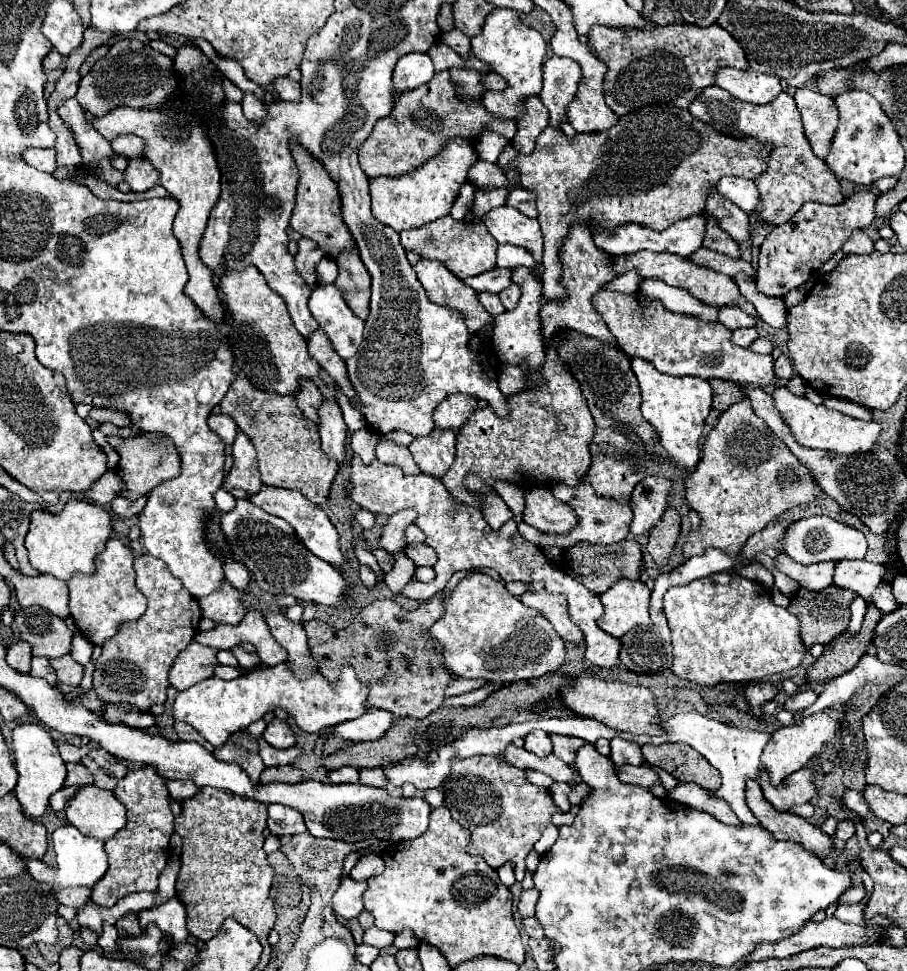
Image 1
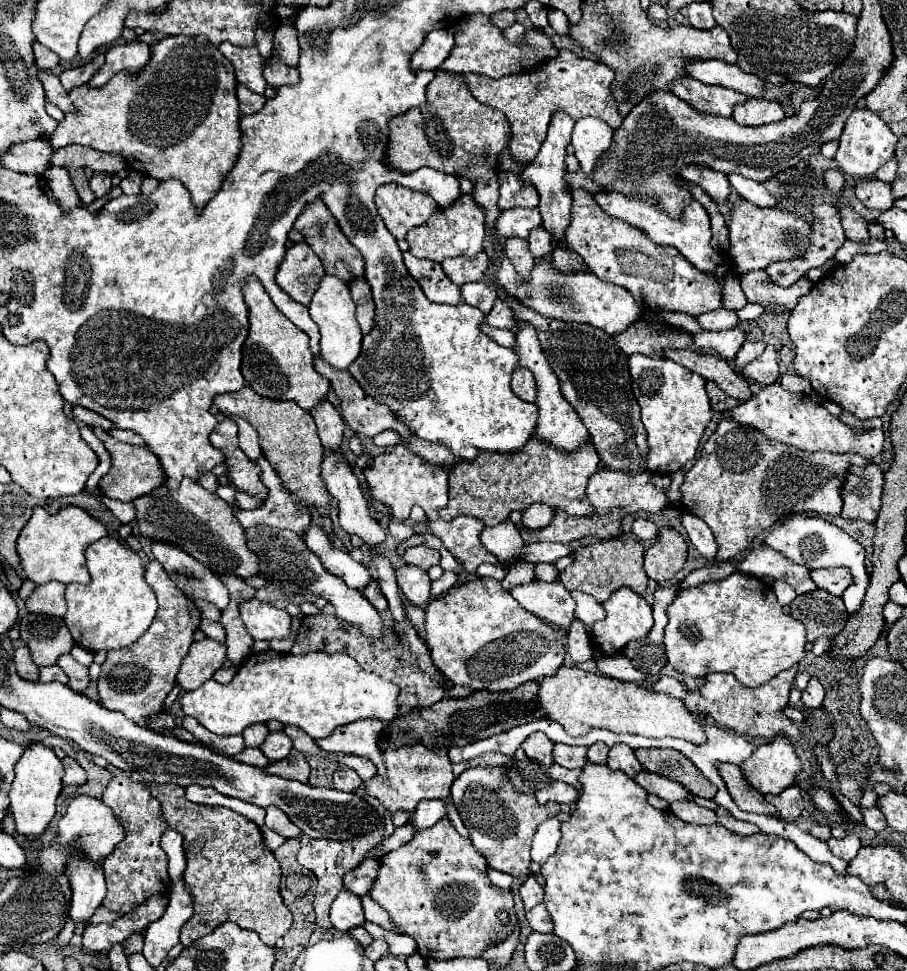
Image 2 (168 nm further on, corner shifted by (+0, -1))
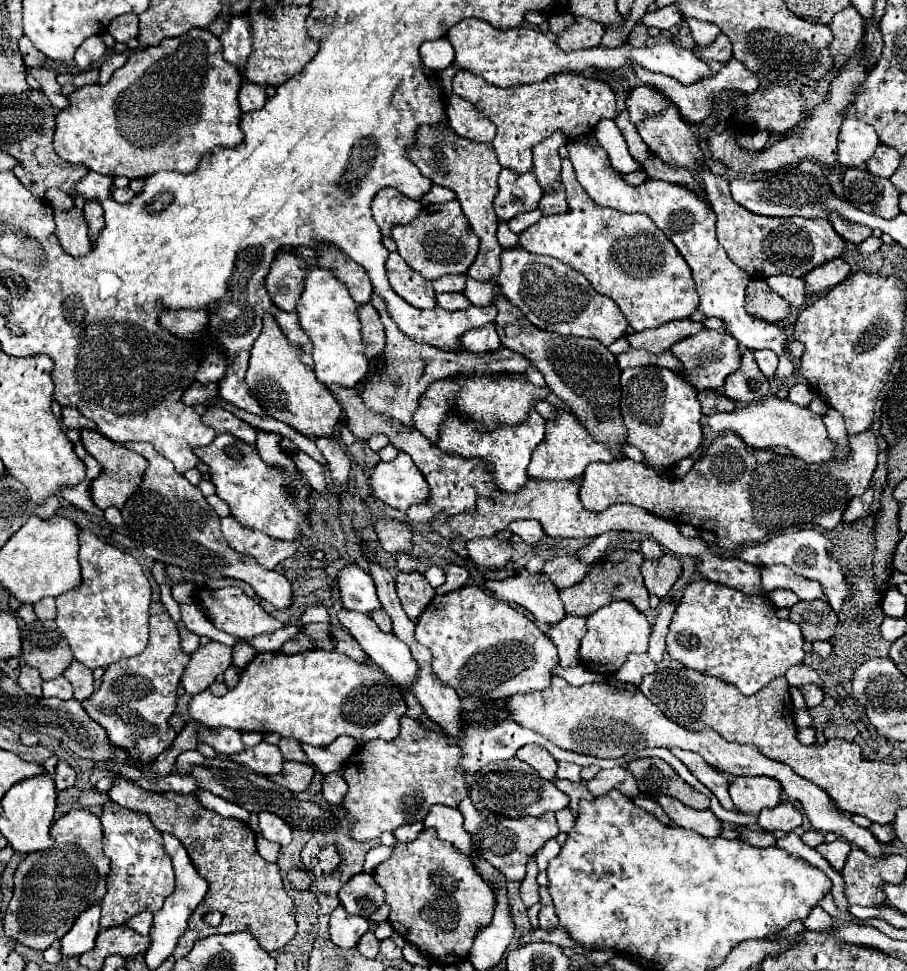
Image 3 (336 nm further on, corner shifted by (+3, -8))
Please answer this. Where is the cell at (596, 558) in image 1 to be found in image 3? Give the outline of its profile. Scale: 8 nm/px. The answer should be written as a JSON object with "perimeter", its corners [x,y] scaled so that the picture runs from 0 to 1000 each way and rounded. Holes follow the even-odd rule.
{"perimeter":[[[692,568],[690,575],[684,581],[675,581],[670,577],[659,577],[657,581],[653,581],[650,589],[646,591],[646,595],[635,601],[628,604],[624,608],[617,608],[617,618],[622,620],[622,628],[624,632],[631,634],[650,634],[653,630],[657,630],[659,626],[679,620],[679,618],[690,618],[697,620],[706,630],[714,628],[714,608],[708,599],[708,591],[706,591],[706,581],[710,579],[706,568]]]}

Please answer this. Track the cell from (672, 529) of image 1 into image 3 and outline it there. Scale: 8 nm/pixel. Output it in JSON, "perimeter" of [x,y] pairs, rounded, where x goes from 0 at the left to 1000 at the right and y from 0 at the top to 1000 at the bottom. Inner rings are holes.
{"perimeter":[[[732,571],[728,577],[710,577],[708,593],[717,612],[732,616],[741,601],[752,591],[752,581],[745,573]]]}

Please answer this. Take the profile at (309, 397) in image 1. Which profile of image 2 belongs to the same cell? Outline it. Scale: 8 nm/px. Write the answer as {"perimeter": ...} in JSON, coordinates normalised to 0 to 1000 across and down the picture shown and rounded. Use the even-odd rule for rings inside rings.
{"perimeter":[[[356,413],[350,419],[345,419],[345,423],[341,423],[341,425],[350,436],[350,444],[352,444],[352,452],[356,456],[356,460],[372,462],[378,452],[380,436],[378,436],[376,427],[369,423],[369,419],[363,413]]]}

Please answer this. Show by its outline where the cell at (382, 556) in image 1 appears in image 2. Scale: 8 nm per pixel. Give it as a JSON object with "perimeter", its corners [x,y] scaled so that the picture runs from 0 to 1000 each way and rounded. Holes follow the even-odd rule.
{"perimeter":[[[447,580],[444,584],[436,586],[436,592],[438,592],[438,600],[440,600],[444,613],[455,623],[469,623],[469,621],[473,621],[473,617],[475,617],[475,613],[473,613],[475,596],[473,596],[471,588],[466,588],[464,584]]]}

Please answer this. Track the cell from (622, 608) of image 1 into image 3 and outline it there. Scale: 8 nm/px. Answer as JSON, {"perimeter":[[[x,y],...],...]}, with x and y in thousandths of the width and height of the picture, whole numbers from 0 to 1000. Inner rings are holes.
{"perimeter":[[[677,620],[670,622],[648,636],[648,651],[639,661],[639,682],[650,692],[662,694],[677,694],[684,690],[684,686],[690,682],[692,674],[710,674],[714,669],[714,657],[717,657],[717,643],[708,630],[701,628],[695,620]]]}

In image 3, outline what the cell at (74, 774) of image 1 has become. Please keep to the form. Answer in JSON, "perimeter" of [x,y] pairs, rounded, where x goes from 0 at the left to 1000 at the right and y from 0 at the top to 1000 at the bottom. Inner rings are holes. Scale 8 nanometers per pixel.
{"perimeter":[[[64,785],[62,787],[62,795],[60,795],[60,807],[62,807],[62,814],[75,814],[79,812],[84,805],[84,793],[77,791],[73,785]]]}

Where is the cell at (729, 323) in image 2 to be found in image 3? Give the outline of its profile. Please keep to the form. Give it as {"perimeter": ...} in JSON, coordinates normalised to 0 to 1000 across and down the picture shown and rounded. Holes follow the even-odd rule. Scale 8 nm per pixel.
{"perimeter":[[[754,327],[754,330],[743,330],[736,334],[730,334],[721,340],[697,342],[690,346],[690,350],[692,350],[695,358],[714,360],[719,365],[730,365],[750,348],[759,348],[763,344],[770,344],[772,340],[776,340],[774,332],[763,332],[761,327]]]}

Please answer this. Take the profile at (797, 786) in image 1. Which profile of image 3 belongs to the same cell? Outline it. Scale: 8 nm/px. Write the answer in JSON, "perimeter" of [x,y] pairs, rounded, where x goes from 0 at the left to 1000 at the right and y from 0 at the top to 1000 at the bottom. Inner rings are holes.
{"perimeter":[[[860,826],[856,832],[838,836],[836,849],[845,857],[856,857],[856,855],[873,857],[878,851],[884,849],[884,838],[871,826]]]}

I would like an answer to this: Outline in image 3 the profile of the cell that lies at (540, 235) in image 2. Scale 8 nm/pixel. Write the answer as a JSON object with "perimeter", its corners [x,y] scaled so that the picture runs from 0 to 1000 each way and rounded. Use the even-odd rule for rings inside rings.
{"perimeter":[[[626,163],[620,165],[620,181],[617,183],[624,194],[626,218],[611,220],[611,222],[598,222],[593,231],[584,233],[582,237],[578,237],[571,243],[573,253],[589,262],[611,264],[611,266],[620,268],[622,272],[642,280],[650,288],[650,292],[655,295],[655,299],[659,303],[666,303],[681,313],[681,317],[686,319],[686,323],[690,325],[695,336],[703,342],[712,340],[712,338],[725,338],[739,330],[759,327],[770,315],[770,303],[765,301],[763,280],[756,274],[756,268],[752,266],[752,262],[748,262],[748,255],[730,241],[730,237],[725,237],[725,233],[721,233],[719,225],[712,220],[690,220],[684,216],[673,216],[673,214],[659,212],[637,189],[637,185],[633,181],[631,167]]]}

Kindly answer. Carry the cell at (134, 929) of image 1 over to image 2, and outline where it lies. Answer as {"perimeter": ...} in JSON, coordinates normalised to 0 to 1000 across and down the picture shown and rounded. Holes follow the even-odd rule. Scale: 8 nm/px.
{"perimeter":[[[151,961],[151,963],[144,963],[136,973],[136,979],[138,984],[144,984],[144,981],[155,981],[158,977],[158,961]]]}

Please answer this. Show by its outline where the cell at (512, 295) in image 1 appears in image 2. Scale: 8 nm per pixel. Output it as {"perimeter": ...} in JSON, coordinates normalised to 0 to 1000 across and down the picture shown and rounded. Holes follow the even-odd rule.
{"perimeter":[[[548,308],[546,316],[541,318],[541,322],[535,326],[535,331],[544,337],[552,337],[552,339],[566,339],[568,331],[566,331],[566,320],[561,320],[561,312],[557,312],[557,308]]]}

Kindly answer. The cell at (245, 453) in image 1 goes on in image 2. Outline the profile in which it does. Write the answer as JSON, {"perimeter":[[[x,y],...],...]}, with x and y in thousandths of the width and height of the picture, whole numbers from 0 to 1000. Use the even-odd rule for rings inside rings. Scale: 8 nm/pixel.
{"perimeter":[[[259,432],[259,436],[264,438],[264,460],[275,473],[283,475],[288,471],[288,460],[283,456],[283,444],[268,432]]]}

